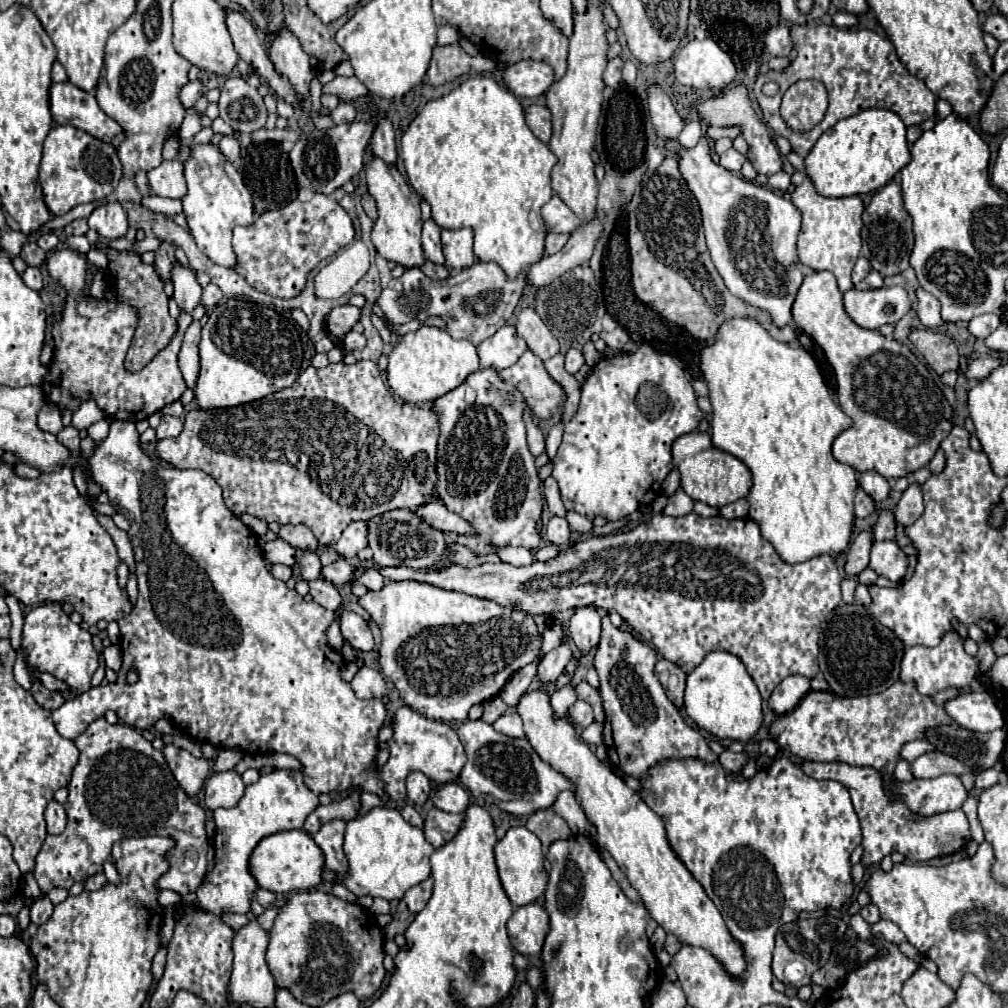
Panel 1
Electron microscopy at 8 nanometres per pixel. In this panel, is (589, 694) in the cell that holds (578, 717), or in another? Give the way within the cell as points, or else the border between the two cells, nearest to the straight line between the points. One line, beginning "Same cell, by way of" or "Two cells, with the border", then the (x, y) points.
Two cells, with the border (578, 700), (586, 701), (586, 703), (589, 703), (592, 706), (595, 722)

